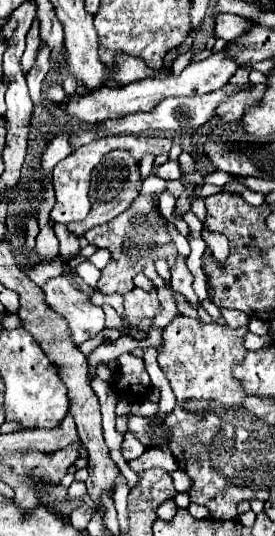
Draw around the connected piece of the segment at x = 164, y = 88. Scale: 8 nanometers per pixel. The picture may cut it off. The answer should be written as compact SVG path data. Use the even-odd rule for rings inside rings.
M220 50L220 52L208 56L202 62L188 64L182 70L182 74L178 74L178 76L170 74L170 76L146 78L146 80L140 80L140 82L126 84L118 90L102 86L100 90L94 90L92 94L88 94L84 98L70 98L70 104L66 104L62 108L70 116L80 120L82 124L96 124L96 122L116 118L116 116L124 116L124 114L132 114L132 112L152 112L156 108L156 104L164 98L170 98L170 96L198 96L198 94L206 94L206 92L212 92L212 90L218 90L218 88L226 86L230 76L238 68L240 68L240 64L236 64L234 58L226 56L226 50Z

